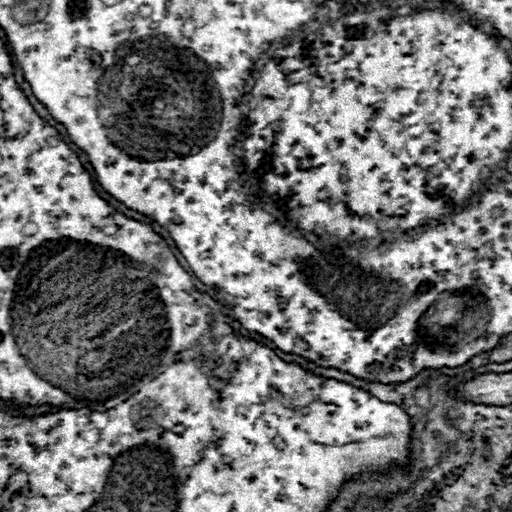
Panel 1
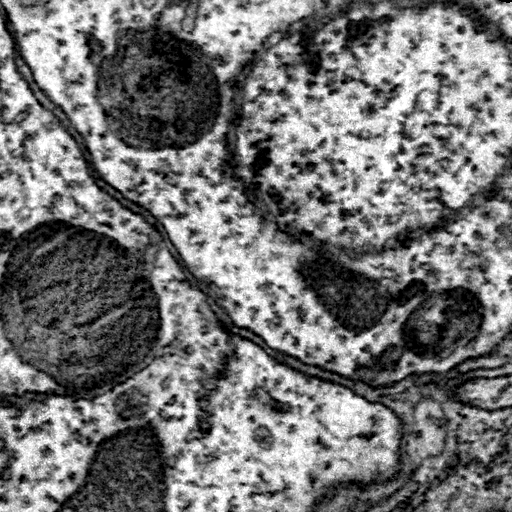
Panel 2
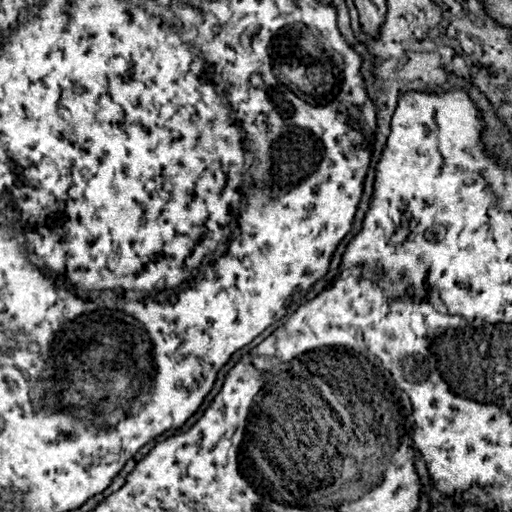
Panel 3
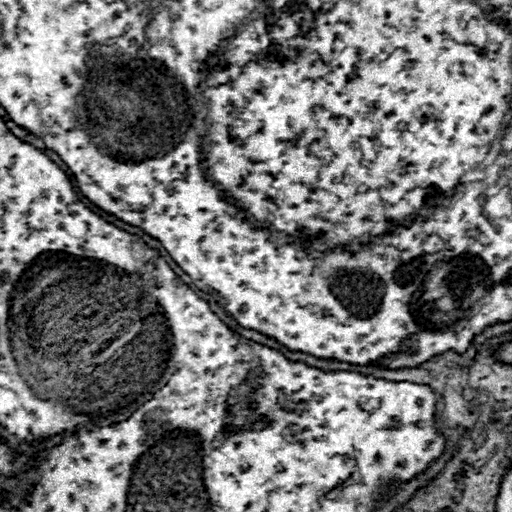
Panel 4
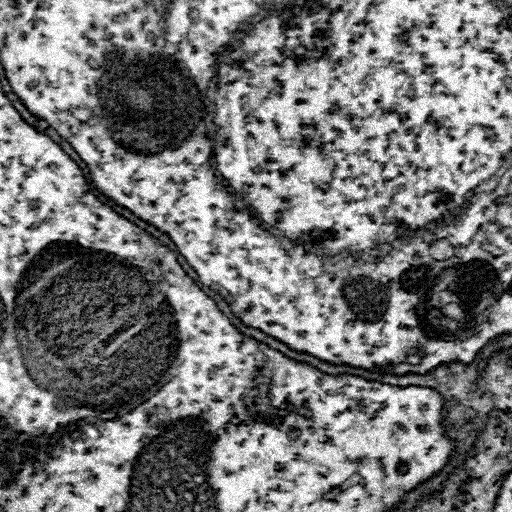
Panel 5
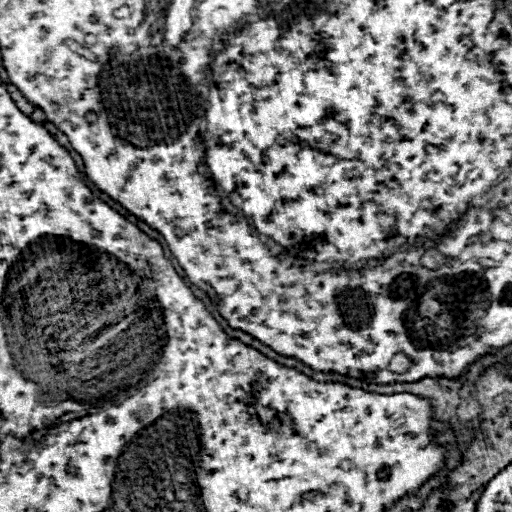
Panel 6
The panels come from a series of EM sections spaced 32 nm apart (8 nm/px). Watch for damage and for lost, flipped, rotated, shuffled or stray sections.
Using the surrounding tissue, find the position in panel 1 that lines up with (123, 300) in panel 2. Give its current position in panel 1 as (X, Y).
(133, 312)

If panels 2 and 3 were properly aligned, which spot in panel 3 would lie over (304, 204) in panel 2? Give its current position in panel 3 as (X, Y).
(200, 212)

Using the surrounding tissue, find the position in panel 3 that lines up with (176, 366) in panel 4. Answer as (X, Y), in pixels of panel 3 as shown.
(360, 343)

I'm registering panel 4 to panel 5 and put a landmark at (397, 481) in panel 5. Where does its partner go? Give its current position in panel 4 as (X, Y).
(396, 477)

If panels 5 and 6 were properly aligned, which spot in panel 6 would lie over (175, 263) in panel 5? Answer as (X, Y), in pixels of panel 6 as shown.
(166, 260)

